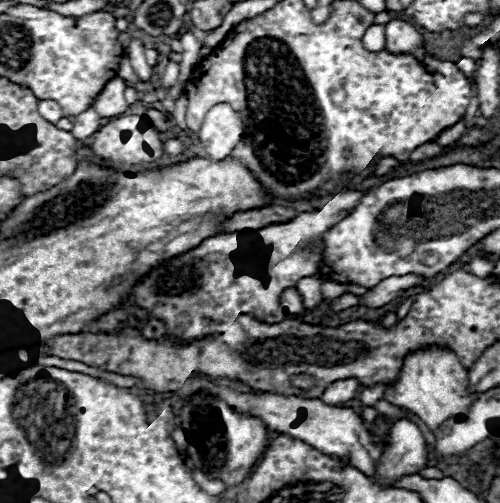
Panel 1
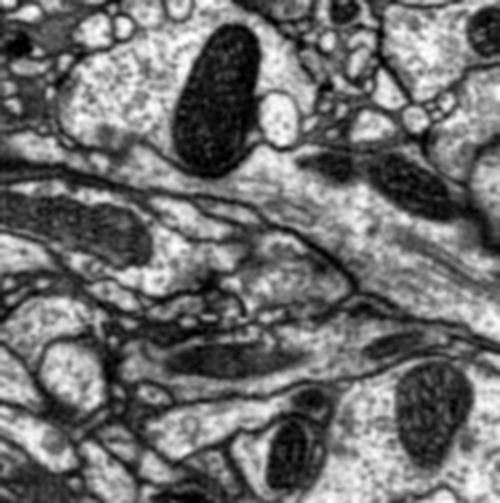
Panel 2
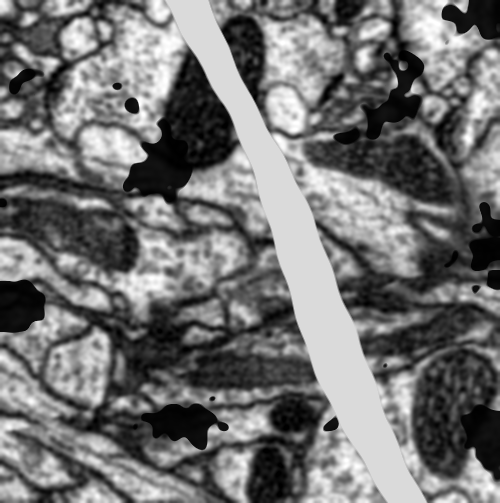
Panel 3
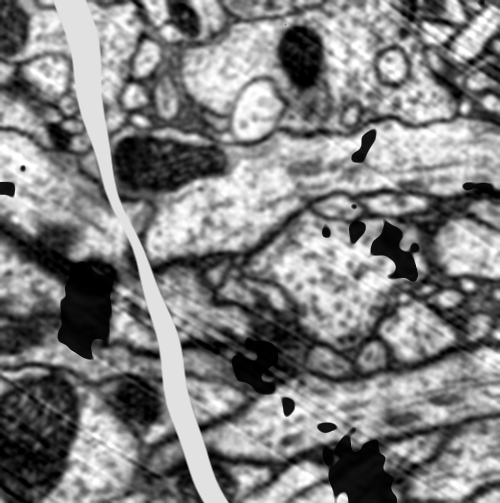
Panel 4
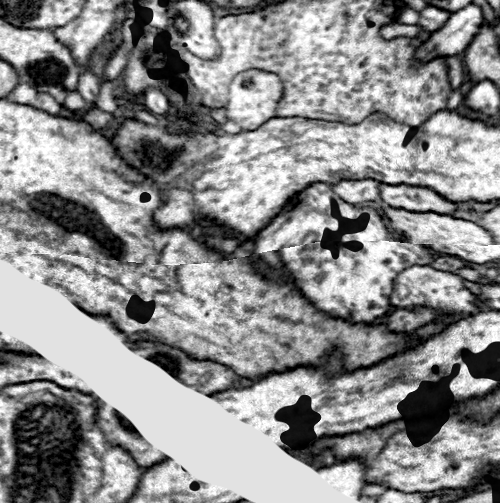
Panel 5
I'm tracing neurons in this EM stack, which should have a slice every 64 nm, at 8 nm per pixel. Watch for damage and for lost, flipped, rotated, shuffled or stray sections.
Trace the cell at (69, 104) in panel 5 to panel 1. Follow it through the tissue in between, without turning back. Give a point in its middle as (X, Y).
(88, 123)

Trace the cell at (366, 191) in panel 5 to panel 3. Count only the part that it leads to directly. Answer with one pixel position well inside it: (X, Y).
(202, 215)

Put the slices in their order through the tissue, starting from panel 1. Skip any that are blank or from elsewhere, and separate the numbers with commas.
1, 2, 3, 4, 5

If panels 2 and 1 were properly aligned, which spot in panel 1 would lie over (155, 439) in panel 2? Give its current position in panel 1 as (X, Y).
(343, 429)

